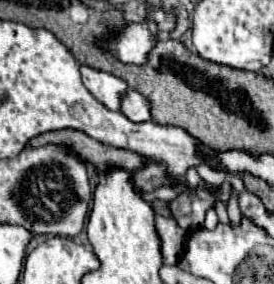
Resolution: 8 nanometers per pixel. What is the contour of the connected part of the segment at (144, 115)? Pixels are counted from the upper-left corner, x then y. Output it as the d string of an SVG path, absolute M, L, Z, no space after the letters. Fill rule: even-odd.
M129 90L129 96L125 96L125 104L121 106L121 112L131 120L131 122L147 122L151 120L151 104L145 96L141 96L135 90Z

